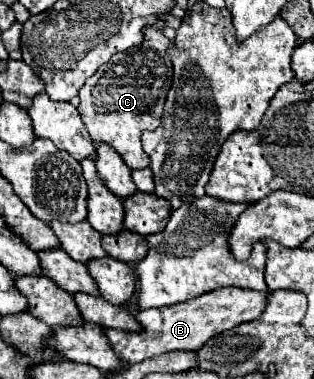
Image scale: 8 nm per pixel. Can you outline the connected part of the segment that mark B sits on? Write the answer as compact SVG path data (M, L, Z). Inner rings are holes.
M222 287L222 289L214 289L210 293L204 293L192 301L186 301L186 303L140 311L136 315L136 319L144 327L140 333L106 329L106 335L112 343L112 349L116 351L116 355L120 359L126 359L128 363L140 363L144 359L164 355L170 351L198 351L214 335L224 333L240 323L254 321L256 317L260 317L266 303L268 303L268 291Z

